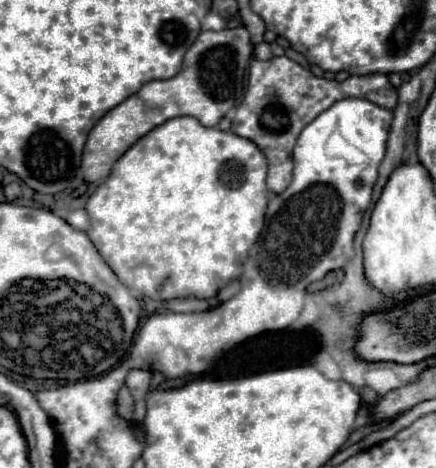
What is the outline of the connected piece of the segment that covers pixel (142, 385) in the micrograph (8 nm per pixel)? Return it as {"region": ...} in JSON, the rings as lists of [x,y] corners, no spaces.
{"region":[[[132,369],[126,375],[124,385],[128,387],[128,391],[132,393],[134,401],[136,401],[136,411],[134,411],[134,419],[140,423],[146,415],[146,397],[148,397],[148,387],[150,387],[150,371],[142,371],[142,369]]]}

